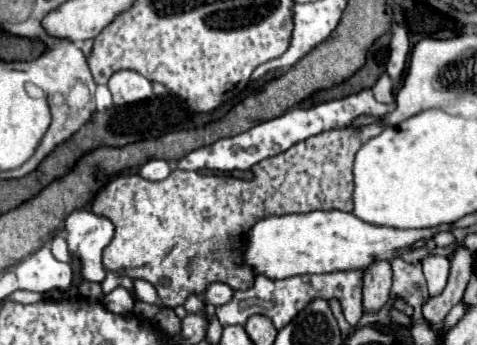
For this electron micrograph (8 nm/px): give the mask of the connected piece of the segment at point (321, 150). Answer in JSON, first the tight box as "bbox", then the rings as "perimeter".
{"bbox":[92,125,384,309],"perimeter":[[[370,125],[362,127],[360,131],[352,127],[334,129],[328,133],[320,133],[294,145],[292,149],[268,157],[252,167],[254,179],[252,181],[230,181],[232,176],[201,174],[196,171],[182,171],[174,169],[162,181],[148,181],[140,175],[124,175],[112,179],[94,199],[92,211],[98,217],[108,217],[114,223],[114,239],[104,249],[104,267],[108,271],[124,273],[130,279],[146,279],[150,281],[160,301],[174,309],[176,305],[184,305],[188,295],[202,295],[210,283],[228,283],[232,289],[250,289],[252,283],[252,269],[244,265],[244,233],[260,219],[270,215],[290,215],[290,213],[308,213],[316,209],[340,209],[352,211],[352,163],[356,151],[372,137],[380,135],[384,125]]]}

